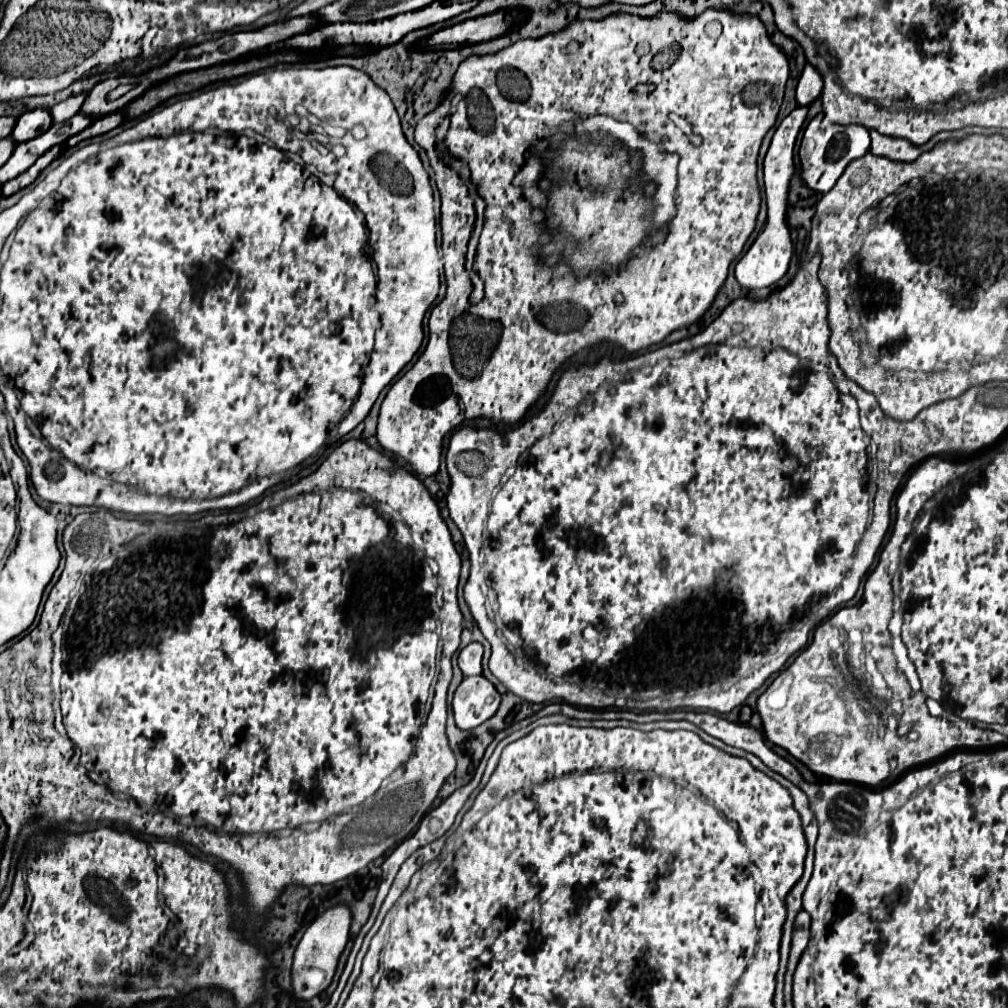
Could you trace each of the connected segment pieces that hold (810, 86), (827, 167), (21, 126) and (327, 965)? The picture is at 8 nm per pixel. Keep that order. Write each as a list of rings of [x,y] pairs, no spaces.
[[[805,64],[803,74],[799,78],[799,86],[797,86],[797,104],[811,104],[823,90],[823,76],[821,72],[811,64]]]
[[[817,114],[805,134],[803,134],[803,142],[799,148],[799,158],[801,158],[801,176],[803,182],[817,192],[829,192],[837,178],[843,174],[843,170],[847,168],[847,164],[855,158],[861,158],[867,150],[869,150],[871,138],[869,138],[869,130],[861,124],[849,124],[849,126],[839,126],[839,124],[831,124],[825,130],[821,130],[821,114]]]
[[[37,108],[37,110],[25,112],[25,114],[21,114],[21,116],[17,118],[17,124],[15,124],[13,132],[11,132],[11,140],[13,140],[15,144],[33,140],[33,138],[37,138],[39,134],[47,132],[51,124],[53,124],[51,114],[49,114],[49,110],[45,110],[45,108]]]
[[[345,904],[333,906],[325,910],[303,934],[295,958],[293,958],[293,968],[291,968],[291,984],[293,984],[293,994],[297,1000],[311,1000],[317,994],[321,994],[333,980],[337,960],[349,940],[349,926],[351,926],[351,910]]]

